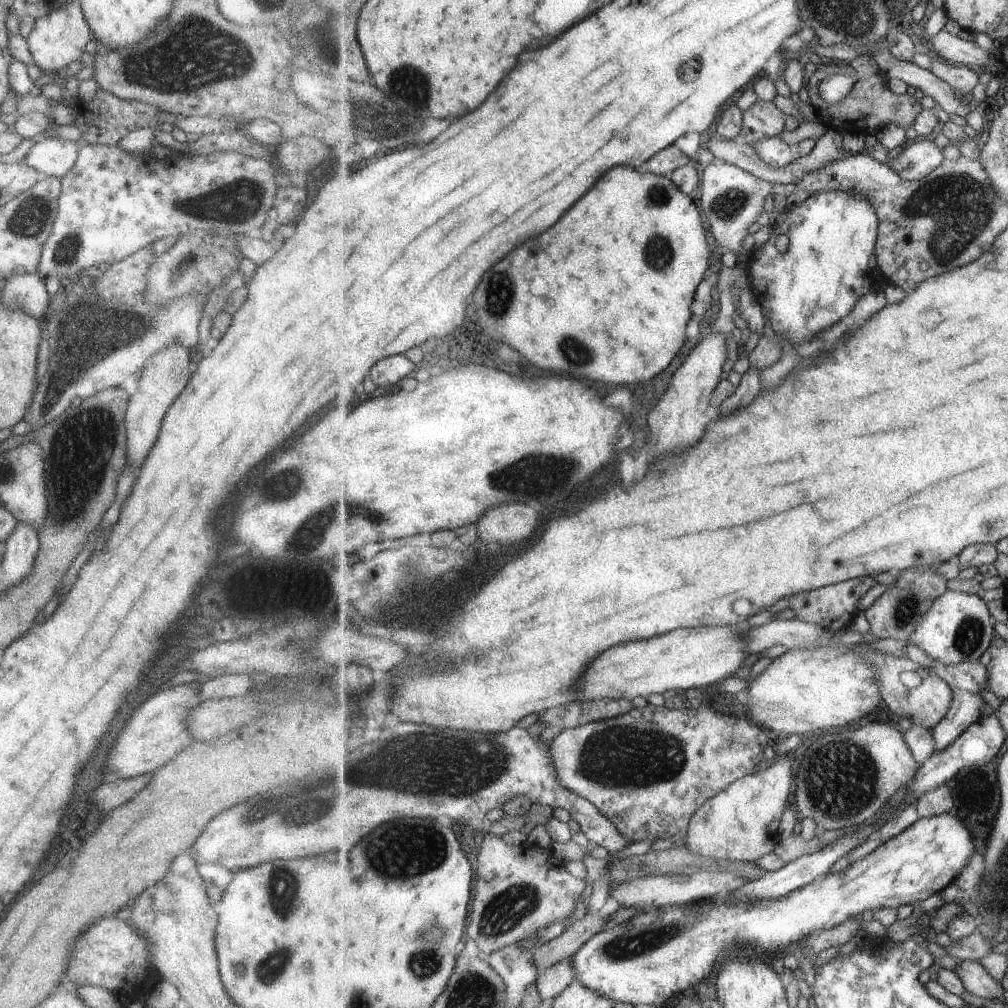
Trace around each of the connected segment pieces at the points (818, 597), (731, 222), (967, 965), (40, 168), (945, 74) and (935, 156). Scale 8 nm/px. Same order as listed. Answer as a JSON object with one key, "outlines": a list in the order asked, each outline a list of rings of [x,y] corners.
{"outlines":[[[[865,577],[862,579],[849,579],[848,581],[823,587],[816,591],[805,591],[797,594],[797,596],[793,596],[793,598],[789,600],[787,608],[794,611],[793,619],[822,626],[832,633],[839,632],[839,630],[850,630],[855,616],[857,616],[859,610],[861,610],[861,598],[863,598],[873,586],[877,586],[877,578]]],[[[709,166],[705,172],[703,172],[703,186],[700,187],[699,198],[700,208],[703,208],[703,218],[709,224],[709,230],[712,232],[712,236],[716,242],[724,250],[731,250],[737,255],[736,267],[739,268],[741,273],[746,273],[749,277],[749,262],[751,262],[751,256],[749,260],[747,257],[743,257],[741,260],[741,250],[744,246],[746,237],[749,236],[749,230],[751,226],[759,220],[759,216],[763,214],[765,210],[765,202],[769,198],[769,194],[773,192],[773,183],[769,181],[761,180],[756,177],[754,173],[748,173],[745,169],[733,166]]],[[[969,959],[960,961],[954,971],[959,975],[959,978],[962,978],[967,991],[976,996],[997,998],[1004,1002],[1005,990],[989,976],[989,972],[983,968],[979,961]]],[[[45,134],[35,140],[22,161],[41,176],[60,180],[75,162],[81,144]]],[[[937,58],[937,61],[933,60],[933,66],[928,69],[947,82],[953,90],[958,90],[962,98],[967,99],[971,90],[979,84],[979,74],[967,65],[950,64]]],[[[917,138],[895,158],[893,168],[905,179],[918,181],[944,163],[945,156],[933,141]]]]}

